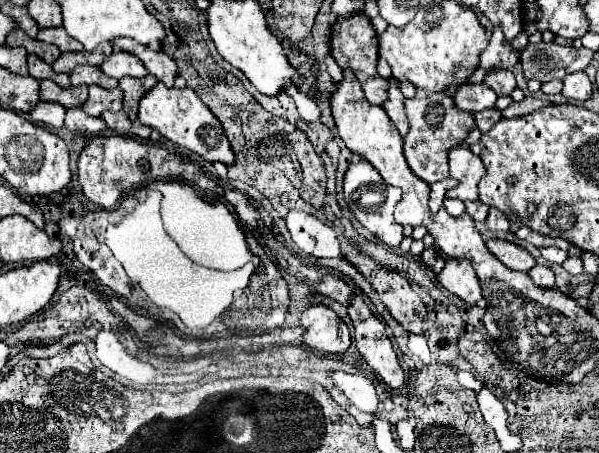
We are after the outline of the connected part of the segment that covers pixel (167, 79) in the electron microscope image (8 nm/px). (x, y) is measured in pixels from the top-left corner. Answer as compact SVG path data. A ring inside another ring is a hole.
M117 38L111 42L113 46L119 44L125 52L135 54L145 68L149 70L149 74L153 74L159 82L163 82L167 88L173 86L175 78L177 78L177 64L173 58L169 58L165 52L155 52L149 46L143 46L139 42L135 42L133 38Z

